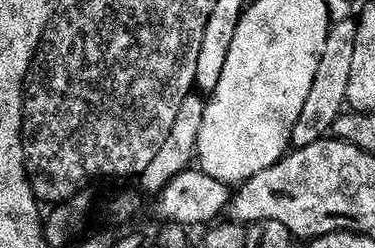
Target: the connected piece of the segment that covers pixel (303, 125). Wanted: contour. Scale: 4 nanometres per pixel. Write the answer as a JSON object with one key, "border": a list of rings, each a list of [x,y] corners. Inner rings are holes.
{"border":[[[352,18],[332,24],[327,37],[327,45],[323,45],[323,57],[319,61],[319,70],[315,72],[315,81],[311,85],[311,94],[303,104],[303,113],[299,113],[299,121],[295,121],[295,129],[291,140],[294,148],[306,147],[315,141],[326,138],[332,132],[335,121],[346,110],[347,84],[351,78],[351,60],[355,53],[355,33],[357,24]]]}

